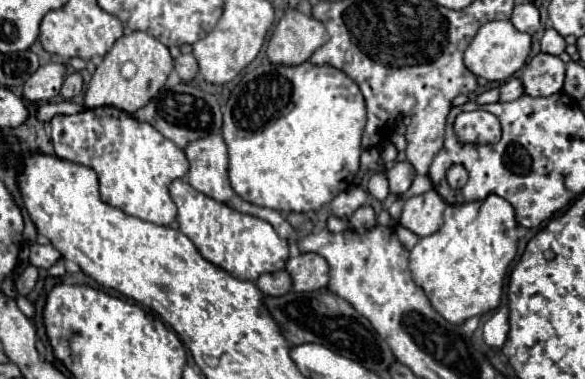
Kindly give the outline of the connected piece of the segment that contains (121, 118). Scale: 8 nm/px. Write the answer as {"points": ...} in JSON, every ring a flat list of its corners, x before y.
{"points":[[104,106,74,116,56,116,52,122,52,144,58,158,94,168,100,182,102,202,120,208,140,220,168,226,176,218,176,204,168,194,172,180,186,176,188,160,184,150,164,138,146,122]]}

